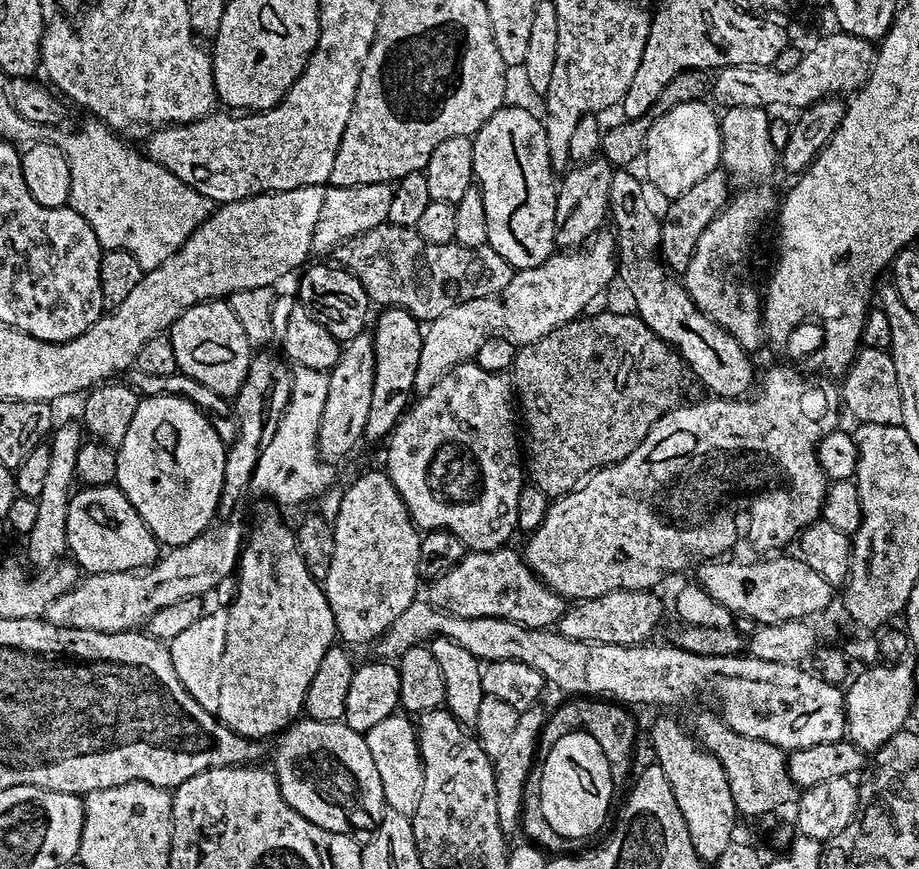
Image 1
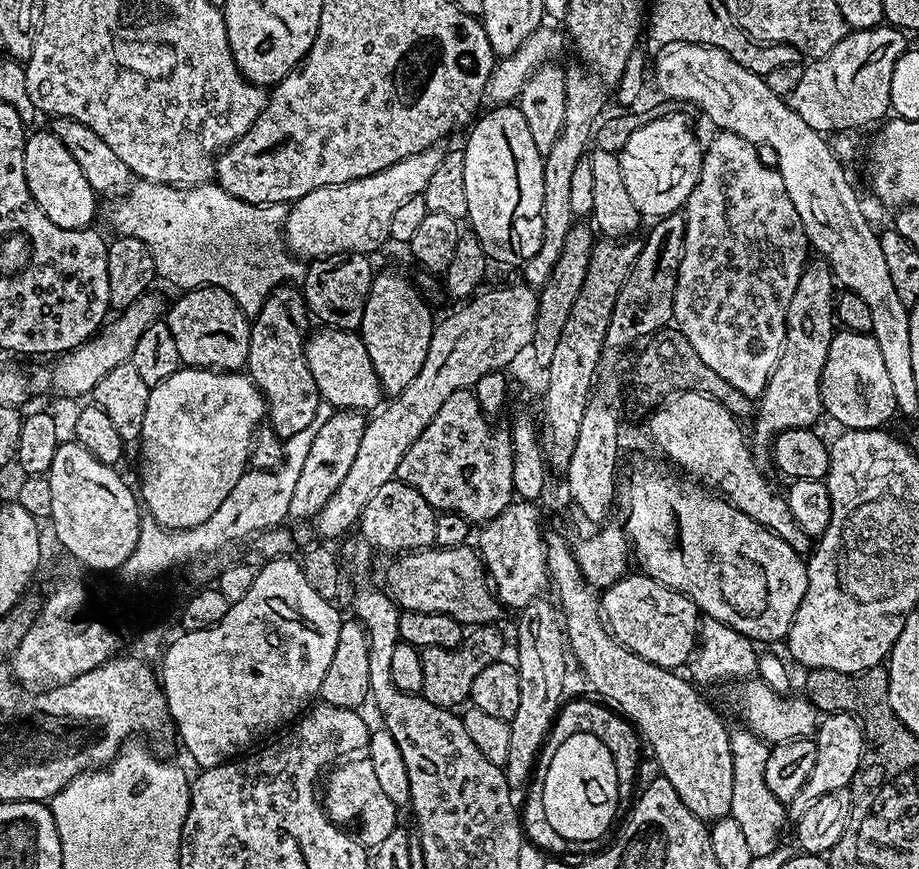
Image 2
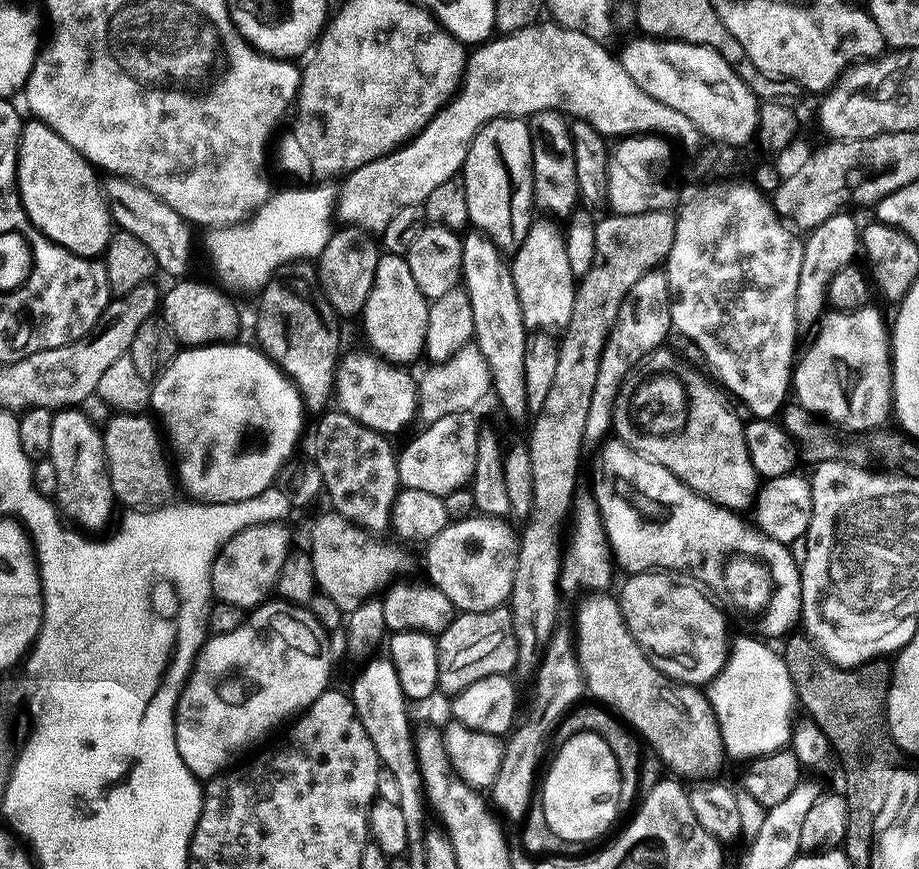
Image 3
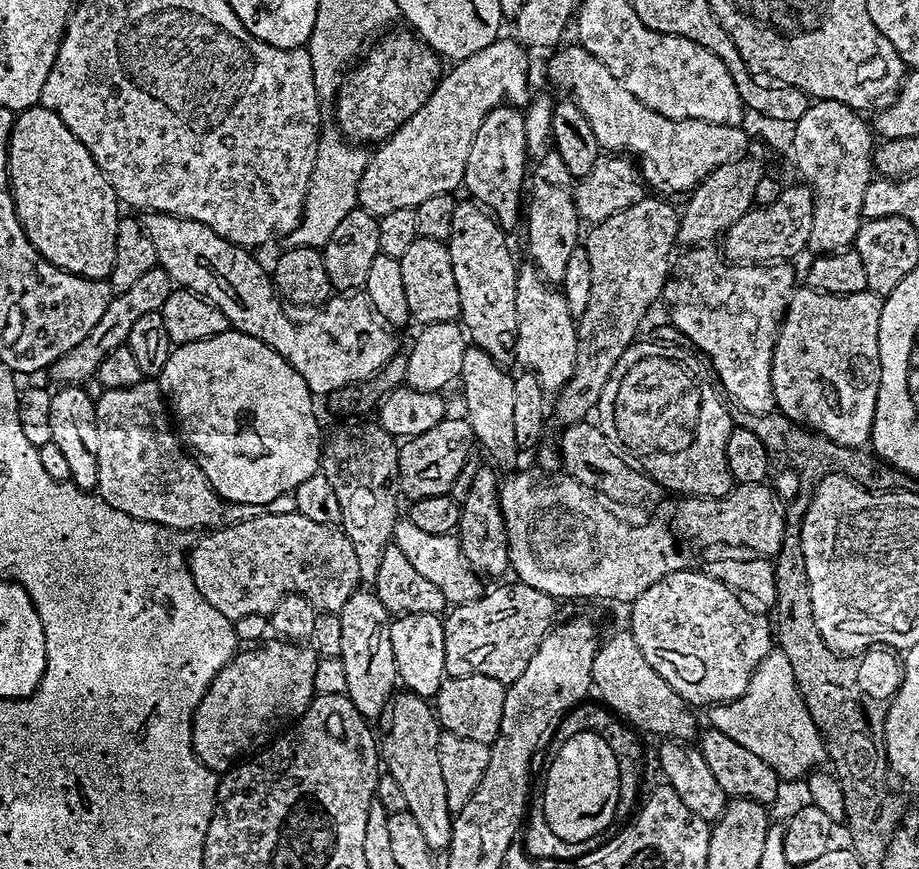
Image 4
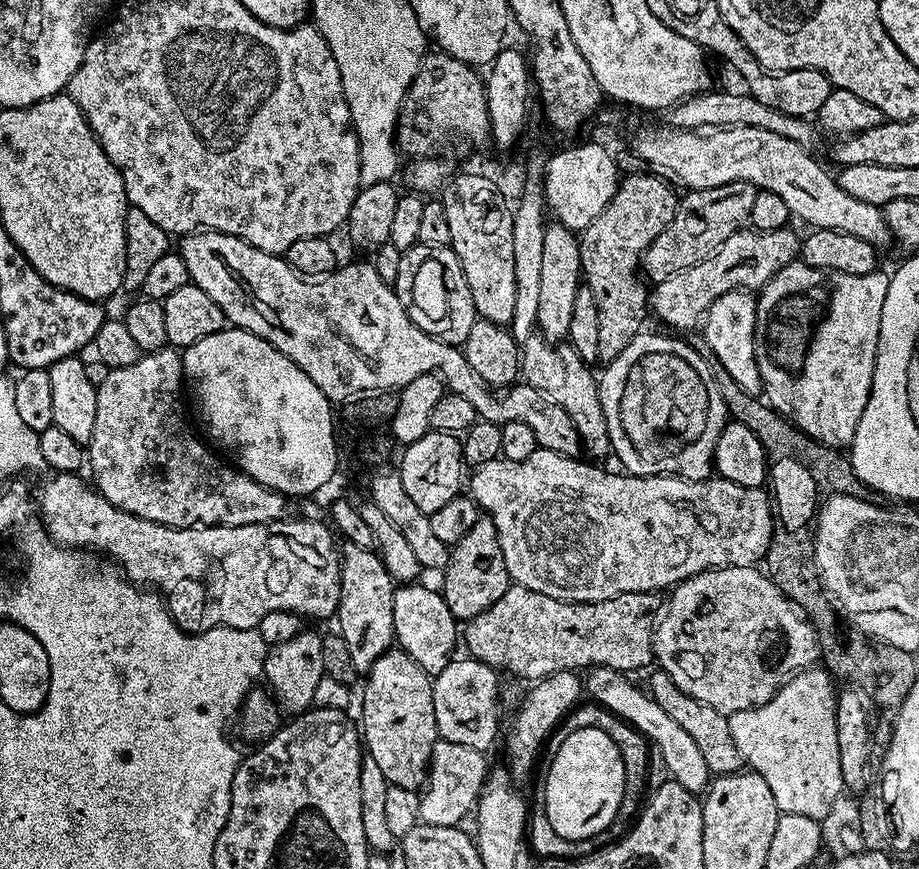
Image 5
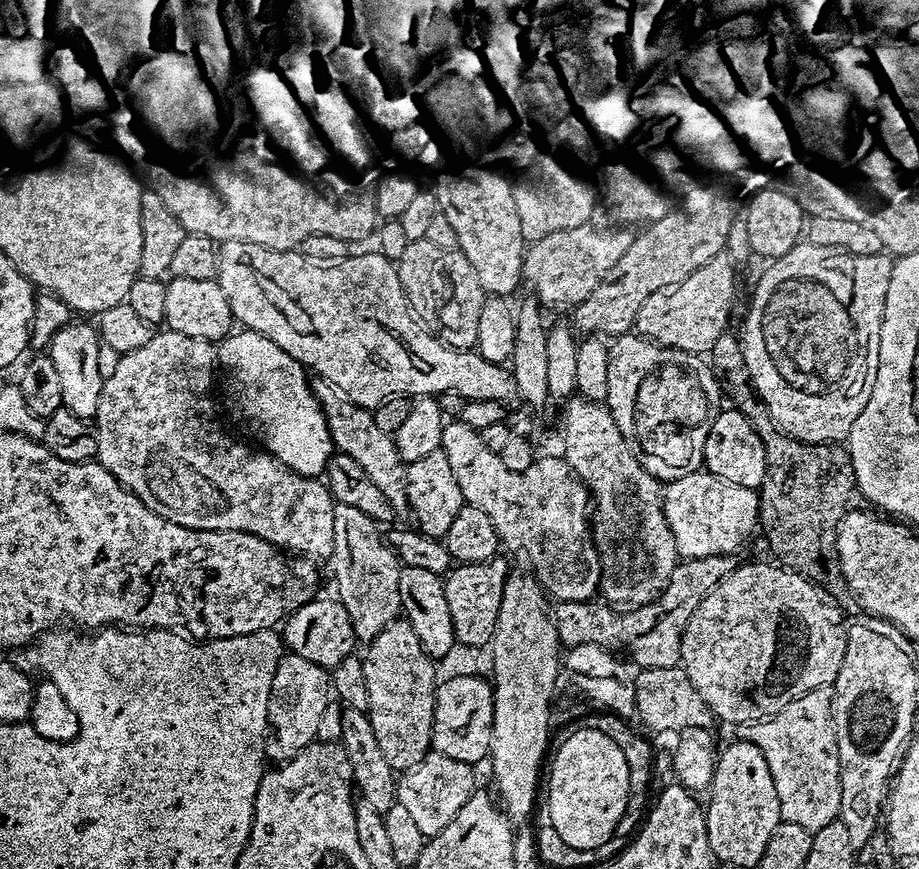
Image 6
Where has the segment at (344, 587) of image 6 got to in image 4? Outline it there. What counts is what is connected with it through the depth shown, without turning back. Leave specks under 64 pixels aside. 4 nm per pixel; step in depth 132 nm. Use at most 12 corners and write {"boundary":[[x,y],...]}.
{"boundary":[[358,590],[338,615],[345,693],[365,720],[398,688],[390,613]]}

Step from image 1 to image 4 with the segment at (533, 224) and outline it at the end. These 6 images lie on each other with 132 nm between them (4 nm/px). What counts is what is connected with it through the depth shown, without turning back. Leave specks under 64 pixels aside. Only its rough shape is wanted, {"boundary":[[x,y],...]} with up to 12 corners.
{"boundary":[[516,106],[495,108],[470,148],[463,187],[511,230],[530,164]]}

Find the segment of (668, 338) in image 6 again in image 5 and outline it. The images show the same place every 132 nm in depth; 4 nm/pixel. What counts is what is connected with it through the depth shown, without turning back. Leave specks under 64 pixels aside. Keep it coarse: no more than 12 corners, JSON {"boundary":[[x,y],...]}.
{"boundary":[[741,230],[650,292],[672,328],[701,323],[732,280],[797,263],[801,233]]}

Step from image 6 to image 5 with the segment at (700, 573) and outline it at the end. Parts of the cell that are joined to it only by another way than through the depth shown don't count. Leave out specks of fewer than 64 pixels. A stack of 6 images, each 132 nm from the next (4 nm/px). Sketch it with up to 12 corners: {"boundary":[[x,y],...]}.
{"boundary":[[512,584],[463,625],[527,682],[654,660],[655,592],[575,604]]}

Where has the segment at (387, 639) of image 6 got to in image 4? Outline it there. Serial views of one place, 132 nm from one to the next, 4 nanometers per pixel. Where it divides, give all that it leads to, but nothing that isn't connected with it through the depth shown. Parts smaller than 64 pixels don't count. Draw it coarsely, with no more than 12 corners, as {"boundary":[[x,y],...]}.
{"boundary":[[425,697],[390,701],[382,764],[414,822],[448,800],[442,729]]}

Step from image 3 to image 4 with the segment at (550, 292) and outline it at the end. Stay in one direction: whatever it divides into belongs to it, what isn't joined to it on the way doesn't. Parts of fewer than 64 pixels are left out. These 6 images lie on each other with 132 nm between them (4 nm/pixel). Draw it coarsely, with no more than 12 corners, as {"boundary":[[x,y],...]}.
{"boundary":[[535,263],[516,274],[515,359],[555,394],[574,374],[576,321]]}

